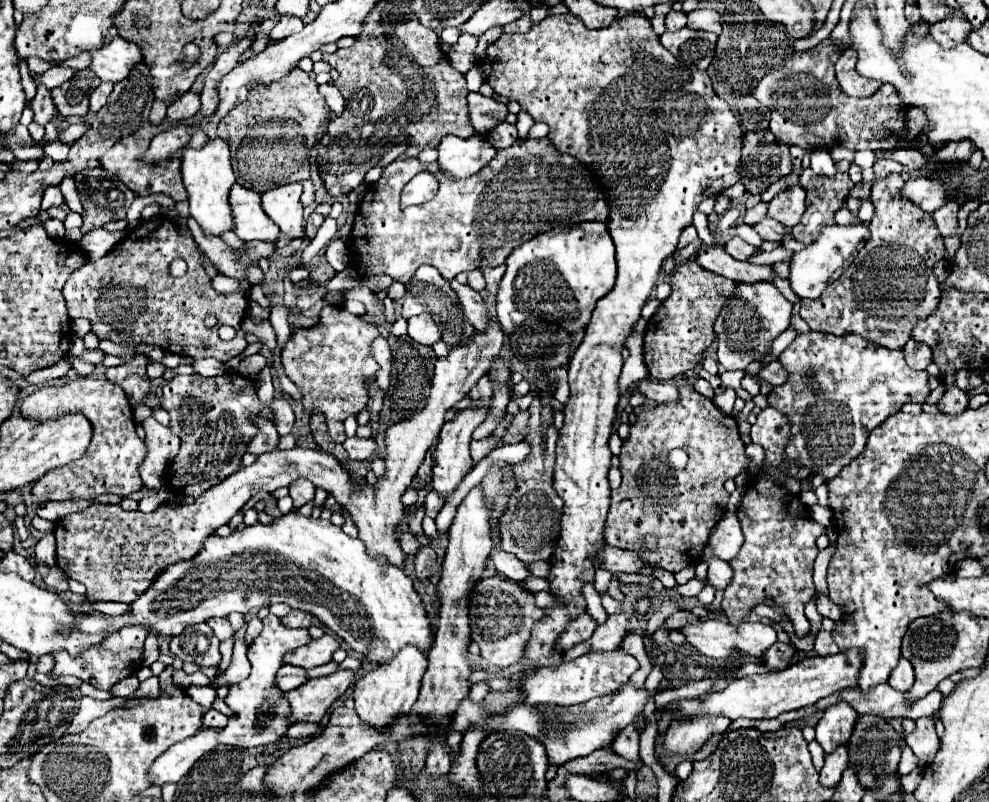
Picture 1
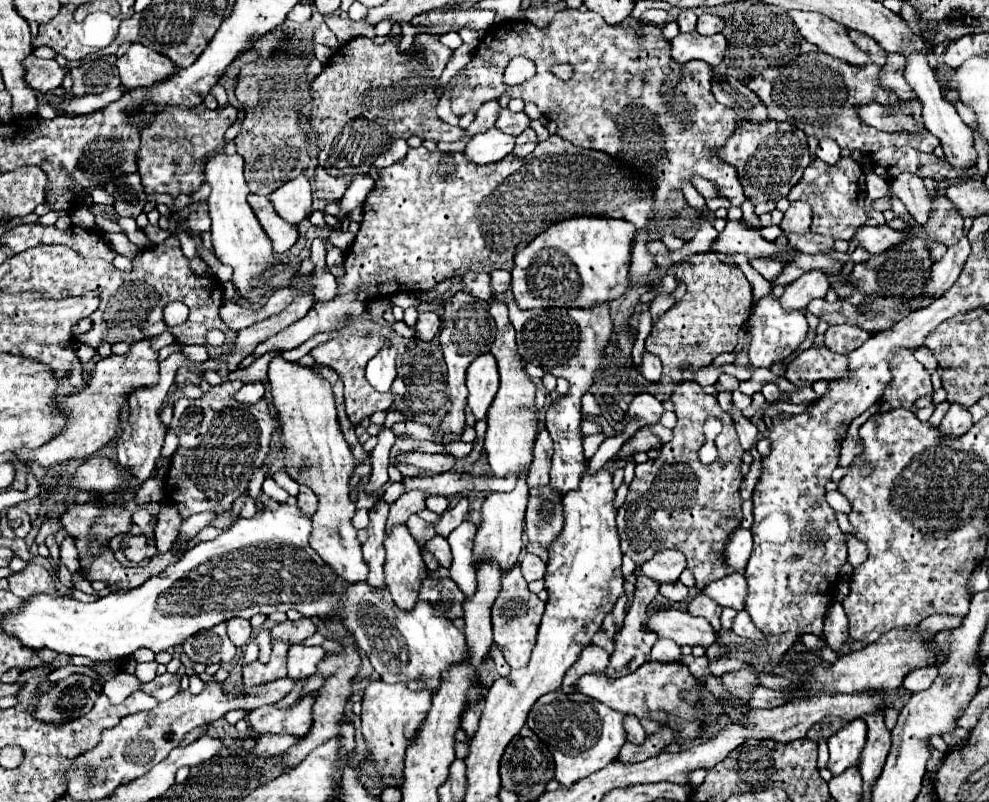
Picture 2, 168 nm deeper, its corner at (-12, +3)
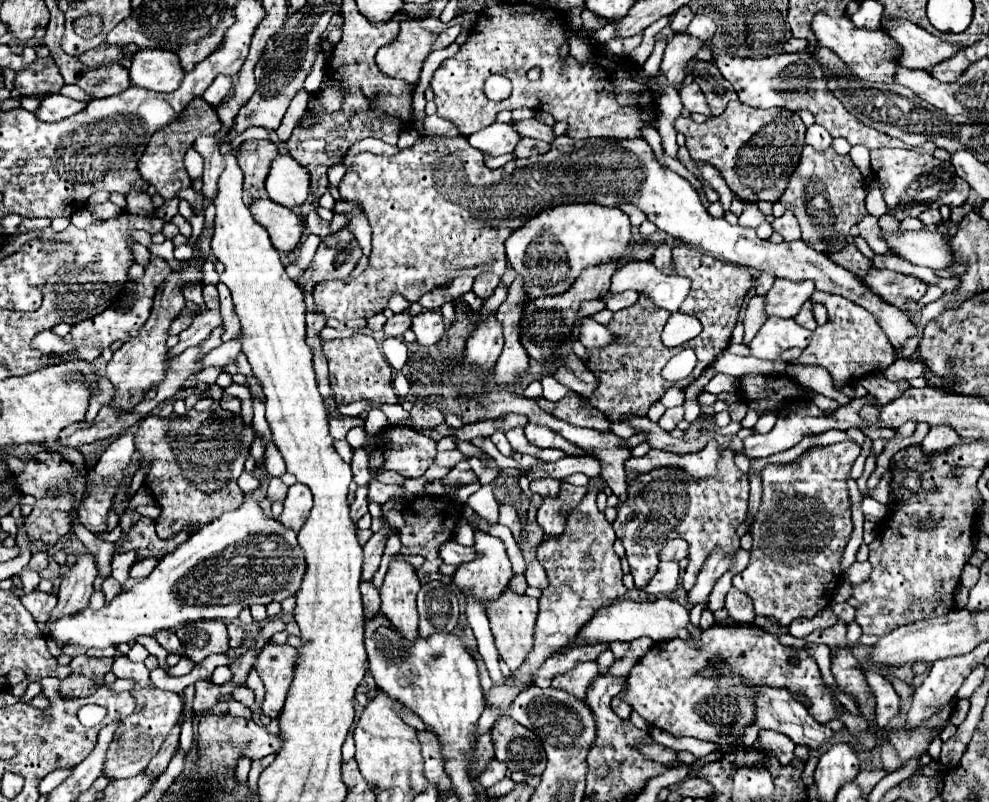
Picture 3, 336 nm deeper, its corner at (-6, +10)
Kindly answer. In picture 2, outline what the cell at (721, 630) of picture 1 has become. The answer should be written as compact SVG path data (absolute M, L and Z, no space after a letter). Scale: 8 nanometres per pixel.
M659 609L653 611L647 621L645 629L657 633L663 639L671 639L677 645L703 645L709 647L719 635L703 617L693 617L689 611L681 609Z

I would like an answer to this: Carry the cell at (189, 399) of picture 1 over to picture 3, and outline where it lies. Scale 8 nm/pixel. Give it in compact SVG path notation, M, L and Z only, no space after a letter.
M221 406L215 412L197 412L195 408L191 408L183 416L171 414L169 418L143 418L135 432L135 446L139 448L139 452L143 452L141 466L151 464L145 484L149 484L157 504L161 506L161 516L157 518L157 534L161 538L169 538L191 522L205 525L243 504L245 494L237 486L237 478L243 472L243 464L249 456L249 448L253 442L253 428L247 426L241 416L229 416Z

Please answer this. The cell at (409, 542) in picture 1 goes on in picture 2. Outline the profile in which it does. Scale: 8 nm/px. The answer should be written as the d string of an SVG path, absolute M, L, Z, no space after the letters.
M433 537L431 541L427 541L427 551L431 551L437 559L439 559L439 563L441 563L441 567L445 567L445 569L449 569L451 567L451 561L453 561L453 557L451 557L451 549L449 549L449 543L447 543L447 539L445 537Z

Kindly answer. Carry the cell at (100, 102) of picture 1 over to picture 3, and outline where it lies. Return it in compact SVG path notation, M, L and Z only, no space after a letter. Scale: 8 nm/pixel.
M51 94L45 100L41 100L41 106L35 114L47 122L59 122L63 118L69 118L69 116L81 112L85 106L87 106L85 100L73 100L73 98L61 96L61 94Z

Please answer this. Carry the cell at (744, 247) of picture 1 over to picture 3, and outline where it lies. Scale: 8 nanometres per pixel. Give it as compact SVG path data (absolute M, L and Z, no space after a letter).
M761 272L759 278L755 280L755 290L757 290L757 294L765 294L765 292L773 286L773 282L775 282L775 276L773 276L773 274Z

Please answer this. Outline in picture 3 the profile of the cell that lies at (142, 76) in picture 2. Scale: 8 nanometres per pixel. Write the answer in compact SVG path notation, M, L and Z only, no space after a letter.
M137 50L129 68L133 86L141 86L155 92L171 92L179 88L183 80L183 68L179 58L167 50Z

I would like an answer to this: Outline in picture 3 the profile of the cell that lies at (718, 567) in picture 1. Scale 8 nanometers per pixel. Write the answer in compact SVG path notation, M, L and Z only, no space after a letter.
M731 586L731 590L727 592L725 608L729 610L729 616L731 616L737 624L749 624L749 622L753 622L753 618L755 618L751 598L749 598L747 594L739 592L735 586Z

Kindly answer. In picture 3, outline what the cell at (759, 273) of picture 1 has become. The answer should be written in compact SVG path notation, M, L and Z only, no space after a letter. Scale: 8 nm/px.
M871 268L867 274L859 276L859 280L881 300L897 306L899 310L905 306L907 298L919 300L927 290L927 284L915 276L905 276L899 272L879 268Z

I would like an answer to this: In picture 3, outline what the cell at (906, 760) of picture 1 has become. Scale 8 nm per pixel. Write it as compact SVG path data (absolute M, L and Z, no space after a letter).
M867 672L867 680L871 682L871 690L877 696L877 726L886 728L889 721L900 710L900 698L889 680L885 680L879 672Z

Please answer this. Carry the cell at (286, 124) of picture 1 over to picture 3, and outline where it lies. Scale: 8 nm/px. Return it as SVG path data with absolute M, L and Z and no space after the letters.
M249 140L239 146L237 160L245 174L243 202L249 206L253 200L267 198L265 176L269 176L271 162L279 156L277 144L271 140Z

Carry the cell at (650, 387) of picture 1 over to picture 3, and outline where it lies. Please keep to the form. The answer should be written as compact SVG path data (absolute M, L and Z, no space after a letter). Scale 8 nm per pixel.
M583 318L581 332L579 332L579 342L587 350L601 350L601 348L609 346L611 342L615 342L615 336L611 334L611 330L607 326L595 322L593 318Z

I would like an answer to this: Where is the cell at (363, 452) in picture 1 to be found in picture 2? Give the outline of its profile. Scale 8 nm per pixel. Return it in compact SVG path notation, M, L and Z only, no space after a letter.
M417 451L400 453L394 458L394 462L411 463L433 475L447 473L447 471L455 469L455 465L457 465L457 459L451 455L431 455L431 453L417 453Z

